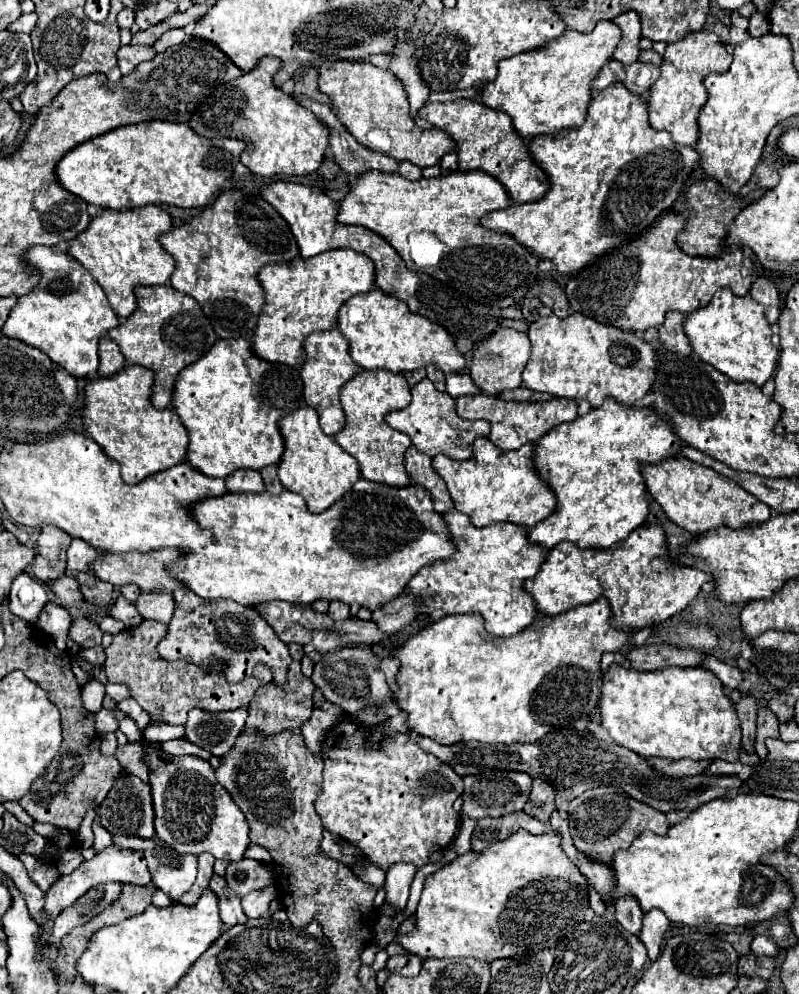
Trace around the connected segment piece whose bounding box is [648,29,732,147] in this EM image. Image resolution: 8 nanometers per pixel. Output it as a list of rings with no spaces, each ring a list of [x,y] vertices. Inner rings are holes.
[[[696,31],[692,35],[686,35],[684,39],[676,41],[676,43],[670,43],[666,47],[666,53],[664,53],[664,63],[660,67],[662,75],[660,79],[652,85],[650,89],[650,95],[648,95],[648,111],[650,111],[650,123],[654,129],[664,129],[672,135],[672,139],[680,145],[690,145],[690,147],[696,147],[698,143],[698,115],[708,99],[708,93],[706,93],[706,87],[704,87],[704,77],[714,71],[714,73],[726,73],[732,65],[732,55],[726,51],[726,45],[720,41],[720,37],[712,31]]]

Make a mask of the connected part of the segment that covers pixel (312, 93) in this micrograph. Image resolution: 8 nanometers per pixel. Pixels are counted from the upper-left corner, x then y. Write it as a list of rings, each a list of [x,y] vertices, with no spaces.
[[[308,69],[304,75],[300,75],[300,79],[296,79],[296,89],[294,89],[296,95],[304,95],[304,97],[310,97],[314,101],[326,103],[326,105],[332,105],[332,101],[320,93],[318,89],[318,71],[317,69]]]

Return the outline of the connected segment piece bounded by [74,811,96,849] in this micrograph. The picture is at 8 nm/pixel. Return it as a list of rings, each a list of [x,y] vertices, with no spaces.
[[[88,811],[84,821],[82,821],[82,825],[80,825],[80,829],[74,833],[78,845],[84,847],[84,849],[92,847],[92,843],[94,843],[94,835],[92,835],[92,821],[94,821],[94,817],[96,817],[96,811]]]

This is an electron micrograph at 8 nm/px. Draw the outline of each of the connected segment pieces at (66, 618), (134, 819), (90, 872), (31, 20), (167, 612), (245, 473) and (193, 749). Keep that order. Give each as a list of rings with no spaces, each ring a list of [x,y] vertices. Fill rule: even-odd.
[[[50,601],[44,607],[44,611],[40,613],[38,625],[40,625],[42,631],[46,631],[52,637],[52,641],[56,643],[58,649],[62,651],[66,650],[66,639],[70,625],[72,625],[72,617],[70,617],[70,613],[64,607],[60,607],[60,605]]]
[[[122,773],[116,781],[116,787],[108,793],[104,803],[98,807],[100,823],[110,833],[122,833],[122,835],[136,835],[144,839],[154,837],[154,809],[152,809],[152,795],[150,785],[142,783],[134,775]]]
[[[108,847],[94,855],[94,859],[84,861],[74,873],[70,875],[60,875],[60,879],[54,881],[54,885],[46,891],[46,901],[44,901],[44,917],[54,921],[62,909],[72,907],[88,889],[106,883],[106,881],[118,881],[118,883],[132,883],[132,885],[148,885],[152,881],[150,871],[146,867],[146,859],[140,851],[124,851],[118,847]]]
[[[34,13],[22,15],[22,17],[16,19],[8,29],[10,29],[10,31],[24,31],[24,33],[30,33],[30,31],[36,27],[36,21],[38,21],[38,17],[36,17]]]
[[[142,593],[136,599],[136,609],[144,619],[154,619],[160,623],[170,623],[174,613],[172,593]]]
[[[238,469],[226,477],[228,491],[250,491],[250,493],[264,493],[264,481],[258,471],[254,469]]]
[[[184,738],[164,742],[161,744],[161,749],[170,756],[194,755],[202,757],[205,760],[211,758],[210,752]]]

